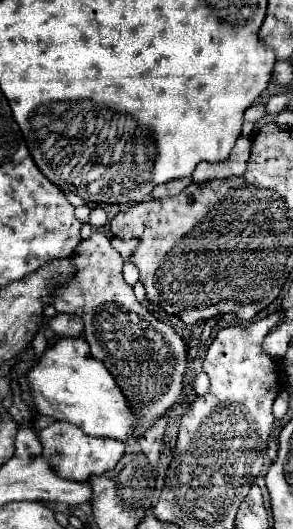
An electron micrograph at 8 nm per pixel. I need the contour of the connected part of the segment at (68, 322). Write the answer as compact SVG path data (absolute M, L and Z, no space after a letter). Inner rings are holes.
M60 313L50 319L50 329L60 337L82 337L82 319L78 319L78 315Z

